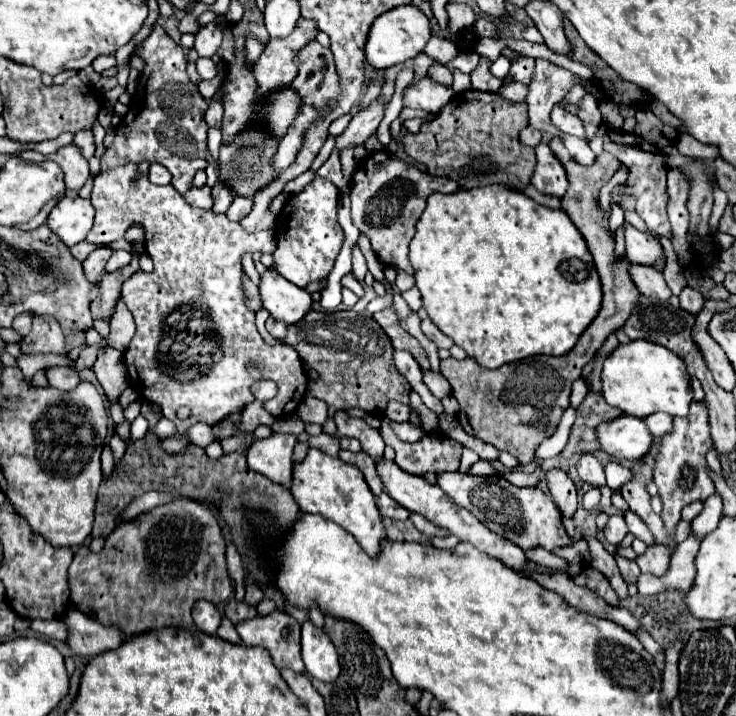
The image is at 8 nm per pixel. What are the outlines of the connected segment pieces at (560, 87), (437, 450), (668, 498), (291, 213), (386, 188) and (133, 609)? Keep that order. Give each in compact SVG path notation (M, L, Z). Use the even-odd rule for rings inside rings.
M536 59L534 79L530 83L530 93L526 97L526 105L530 111L530 125L534 129L552 133L556 137L564 135L556 125L552 125L550 109L552 101L560 101L576 85L576 81L584 85L584 79L576 77L572 71L558 67L546 59Z
M382 419L380 433L386 445L394 447L396 451L396 465L412 475L424 475L428 471L442 473L442 471L456 471L460 466L462 445L448 437L426 434L418 443L404 443L396 437L390 429L390 419Z
M692 401L688 417L674 417L672 431L662 437L662 451L654 465L654 483L660 489L662 499L662 519L668 525L668 531L676 527L680 521L682 507L704 501L714 493L714 483L708 475L706 465L706 453L712 449L712 437L710 437L710 423L708 423L708 405L706 401Z
M314 177L314 181L286 203L284 213L280 213L276 221L278 245L274 251L274 269L290 283L306 287L310 281L318 281L332 271L334 259L344 243L344 231L338 225L336 207L338 187L324 177Z
M370 151L358 163L358 171L352 177L352 223L362 235L370 239L372 249L384 267L402 269L412 275L412 265L408 261L408 243L414 235L414 225L426 207L428 195L436 191L454 193L458 189L460 187L456 181L448 177L428 175L426 171L404 163L402 159L396 159L388 151Z
M194 499L172 501L154 507L152 511L142 513L136 519L124 521L106 539L100 553L94 553L90 547L82 545L68 569L70 599L82 613L92 613L98 623L106 627L116 627L126 637L166 625L190 629L194 627L190 611L198 599L220 603L226 601L232 593L224 551L226 543L220 535L220 527L206 505Z

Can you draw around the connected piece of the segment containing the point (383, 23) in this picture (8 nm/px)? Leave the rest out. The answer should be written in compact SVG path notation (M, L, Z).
M400 5L396 9L390 9L388 13L380 15L370 33L368 33L368 45L366 45L366 61L374 67L374 69L388 69L392 65L404 63L408 59L414 59L418 53L422 53L422 49L426 47L428 39L430 39L430 21L428 17L414 5Z

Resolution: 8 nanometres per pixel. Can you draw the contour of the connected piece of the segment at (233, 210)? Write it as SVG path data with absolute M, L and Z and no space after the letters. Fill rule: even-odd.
M234 197L230 209L226 211L226 217L230 221L242 221L252 211L252 199L248 197Z

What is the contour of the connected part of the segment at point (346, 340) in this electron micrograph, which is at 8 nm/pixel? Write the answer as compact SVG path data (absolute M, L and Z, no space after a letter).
M310 311L304 321L290 325L290 331L282 341L296 349L318 373L318 379L308 381L308 395L324 399L332 409L332 415L338 409L348 407L382 415L388 401L408 403L408 381L392 363L392 343L370 315L356 311Z

